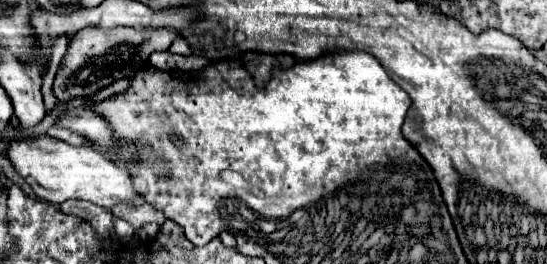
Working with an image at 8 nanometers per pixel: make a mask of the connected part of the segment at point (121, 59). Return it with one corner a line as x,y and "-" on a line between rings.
84,28
68,44
68,52
58,68
52,92
58,100
72,100
76,96
90,96
102,86
108,86
124,76
134,76
148,60
152,52
166,52
170,44
180,36
168,28

